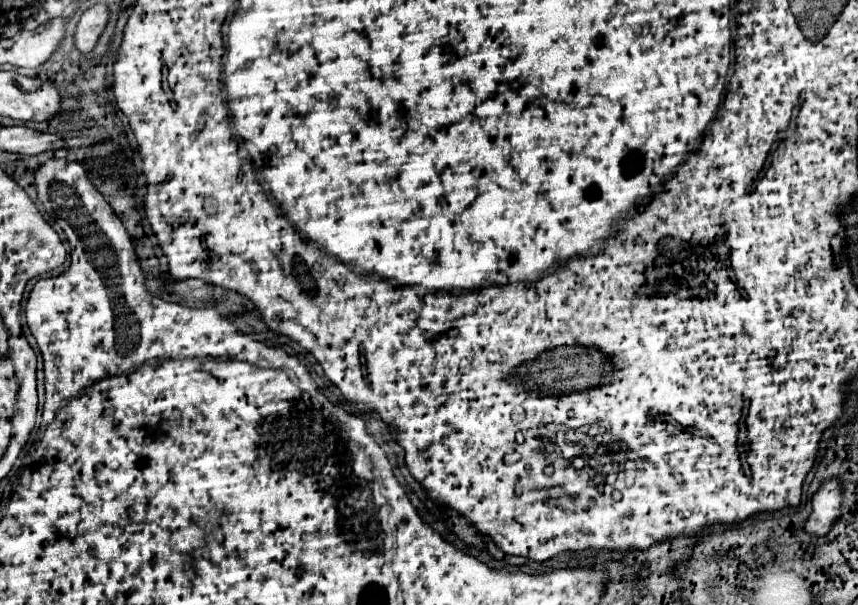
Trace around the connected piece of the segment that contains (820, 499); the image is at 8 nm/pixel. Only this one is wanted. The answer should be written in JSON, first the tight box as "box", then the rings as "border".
{"box":[805,479,841,535],"border":[[[833,479],[825,481],[821,489],[813,495],[813,513],[809,515],[805,529],[815,535],[825,535],[841,515],[839,505],[841,505],[839,483]]]}

